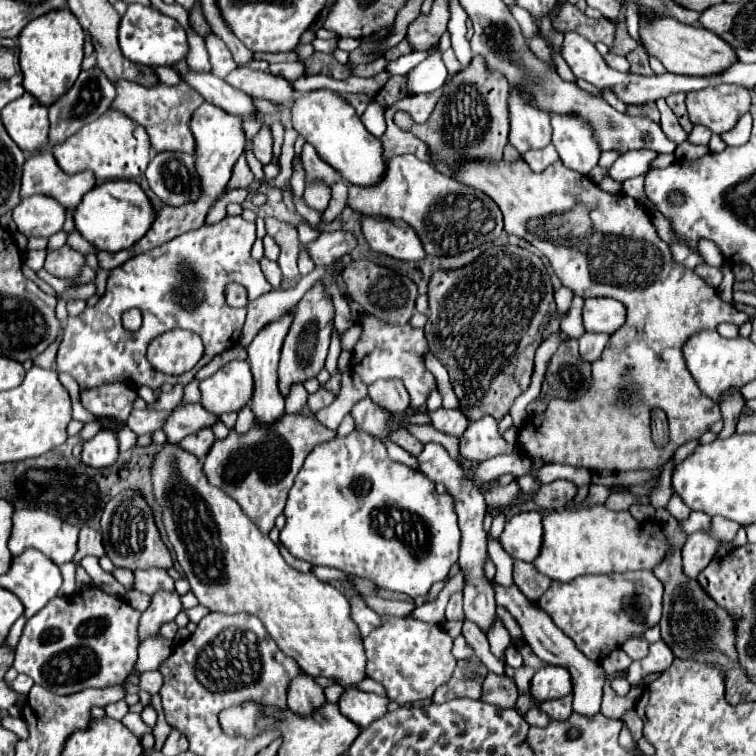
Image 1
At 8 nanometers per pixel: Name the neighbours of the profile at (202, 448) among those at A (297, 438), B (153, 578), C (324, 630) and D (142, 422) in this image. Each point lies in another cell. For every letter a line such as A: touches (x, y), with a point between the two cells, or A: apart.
A: touches (208, 450)
B: apart
C: touches (190, 451)
D: apart

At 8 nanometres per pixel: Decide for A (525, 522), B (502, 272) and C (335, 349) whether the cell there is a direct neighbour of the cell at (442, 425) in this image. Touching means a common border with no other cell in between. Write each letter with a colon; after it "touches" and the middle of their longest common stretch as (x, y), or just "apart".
A: apart
B: touches (464, 415)
C: apart

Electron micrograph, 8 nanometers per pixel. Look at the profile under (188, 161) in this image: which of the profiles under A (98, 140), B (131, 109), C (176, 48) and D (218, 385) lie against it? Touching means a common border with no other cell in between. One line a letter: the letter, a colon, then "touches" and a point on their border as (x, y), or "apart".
A: touches (148, 163)
B: touches (175, 151)
C: apart
D: apart

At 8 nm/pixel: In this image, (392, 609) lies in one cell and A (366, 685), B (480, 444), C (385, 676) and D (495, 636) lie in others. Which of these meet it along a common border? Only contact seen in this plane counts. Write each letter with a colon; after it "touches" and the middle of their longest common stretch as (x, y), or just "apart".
A: apart
B: apart
C: touches (394, 616)
D: apart

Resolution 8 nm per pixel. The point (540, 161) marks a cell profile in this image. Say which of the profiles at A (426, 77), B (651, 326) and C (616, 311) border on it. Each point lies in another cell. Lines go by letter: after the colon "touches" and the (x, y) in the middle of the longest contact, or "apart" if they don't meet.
A: apart
B: touches (537, 171)
C: apart

